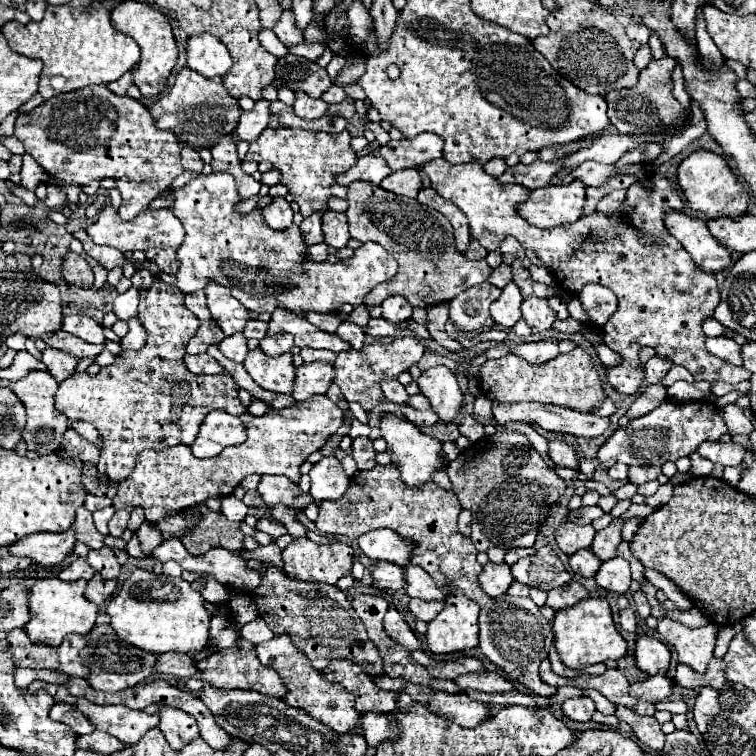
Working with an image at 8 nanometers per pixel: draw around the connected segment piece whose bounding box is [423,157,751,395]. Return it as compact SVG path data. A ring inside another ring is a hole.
M441 157L423 165L423 171L429 175L431 187L467 215L471 237L485 249L495 251L501 241L511 235L519 239L525 249L535 251L539 261L553 271L559 287L569 295L579 295L587 283L605 285L617 295L619 309L603 327L603 343L621 357L619 365L605 367L607 381L617 393L635 395L641 389L643 363L639 361L639 349L645 345L653 347L657 355L669 357L675 365L683 365L695 381L725 381L735 385L751 379L745 367L729 365L705 349L701 325L713 317L719 305L719 287L713 275L695 267L689 253L665 229L663 219L667 211L685 213L679 191L665 175L655 173L649 189L641 183L629 187L623 207L613 215L595 211L573 225L545 231L517 215L517 205L529 197L529 189L521 185L501 185L495 177L487 175L477 161L453 165Z

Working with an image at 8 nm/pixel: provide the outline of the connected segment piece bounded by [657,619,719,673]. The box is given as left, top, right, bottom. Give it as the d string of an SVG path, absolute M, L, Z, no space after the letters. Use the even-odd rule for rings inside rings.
M661 619L657 633L675 647L679 663L691 667L693 671L705 673L709 661L713 659L713 647L717 637L717 625L709 623L701 629L689 629L671 619Z

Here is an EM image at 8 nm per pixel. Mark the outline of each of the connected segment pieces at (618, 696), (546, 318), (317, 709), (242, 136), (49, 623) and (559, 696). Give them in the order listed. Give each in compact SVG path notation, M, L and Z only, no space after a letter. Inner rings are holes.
M609 669L607 675L601 675L601 677L583 675L583 687L595 687L599 691L607 691L607 699L613 705L623 705L631 711L637 711L639 715L653 715L655 713L655 705L651 705L647 701L637 701L627 693L629 681L625 679L625 675L619 669Z
M539 297L525 299L521 305L521 311L523 311L523 319L535 333L547 331L555 321L555 311L547 305L545 299L539 299Z
M277 635L277 637L257 645L257 657L263 661L263 665L275 669L279 673L279 677L285 679L287 695L281 697L281 701L285 701L289 707L305 709L311 717L319 719L323 725L331 727L339 735L355 729L361 715L355 711L353 695L349 691L345 691L341 685L323 679L323 675L311 667L309 659L293 645L289 635Z
M259 99L251 111L241 115L237 129L233 131L233 137L235 141L253 143L267 127L267 123L269 123L269 101Z
M57 577L35 581L35 585L29 589L31 619L25 625L25 633L29 635L31 643L59 645L65 639L65 635L69 635L69 633L87 635L89 629L93 629L95 617L97 617L97 605L93 605L91 601L87 601L83 597L83 589L85 589L83 581L67 583Z
M557 687L557 693L553 695L553 699L557 703L563 703L563 701L577 697L577 695L581 695L581 689L577 689L577 687Z

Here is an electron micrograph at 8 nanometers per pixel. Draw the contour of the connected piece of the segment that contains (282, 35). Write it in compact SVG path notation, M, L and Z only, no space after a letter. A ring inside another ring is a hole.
M283 11L283 17L277 21L277 25L275 25L273 31L275 31L275 35L277 35L287 47L303 41L303 31L297 29L295 19L293 19L293 11Z

